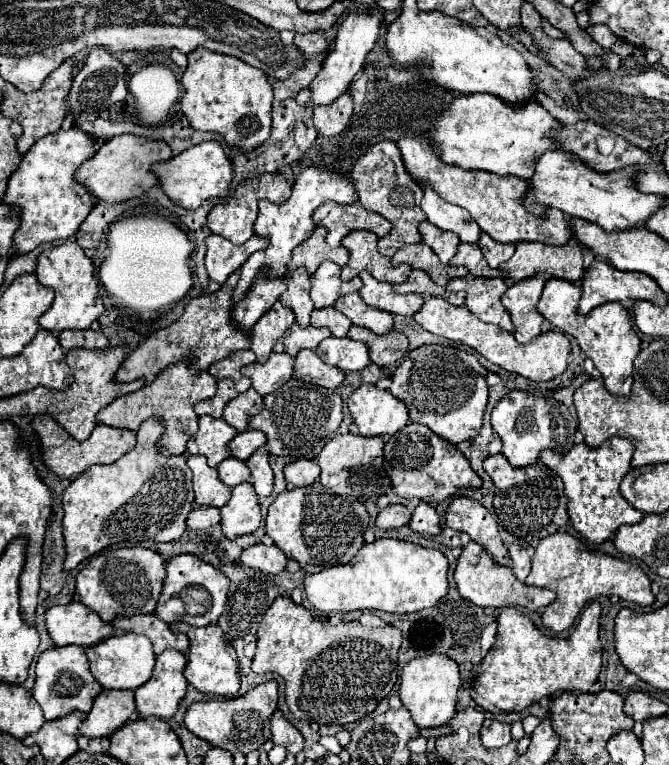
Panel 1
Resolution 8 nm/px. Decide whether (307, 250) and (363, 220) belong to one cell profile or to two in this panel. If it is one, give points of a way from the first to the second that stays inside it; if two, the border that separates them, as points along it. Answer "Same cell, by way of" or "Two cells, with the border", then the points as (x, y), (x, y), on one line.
Two cells, with the border (317, 226), (321, 225), (322, 227), (325, 227), (325, 240), (330, 247), (336, 248), (341, 246)

